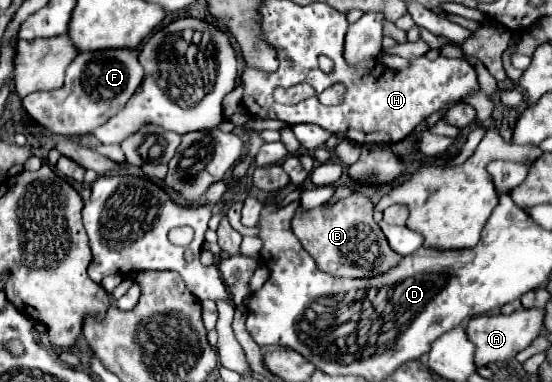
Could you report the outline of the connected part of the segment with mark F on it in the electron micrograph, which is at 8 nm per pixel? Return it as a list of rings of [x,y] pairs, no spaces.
[[[129,48],[81,52],[67,68],[65,84],[59,90],[33,92],[23,98],[23,108],[39,126],[53,134],[65,138],[89,134],[107,118],[117,114],[141,86],[143,66],[137,56],[139,52]]]

